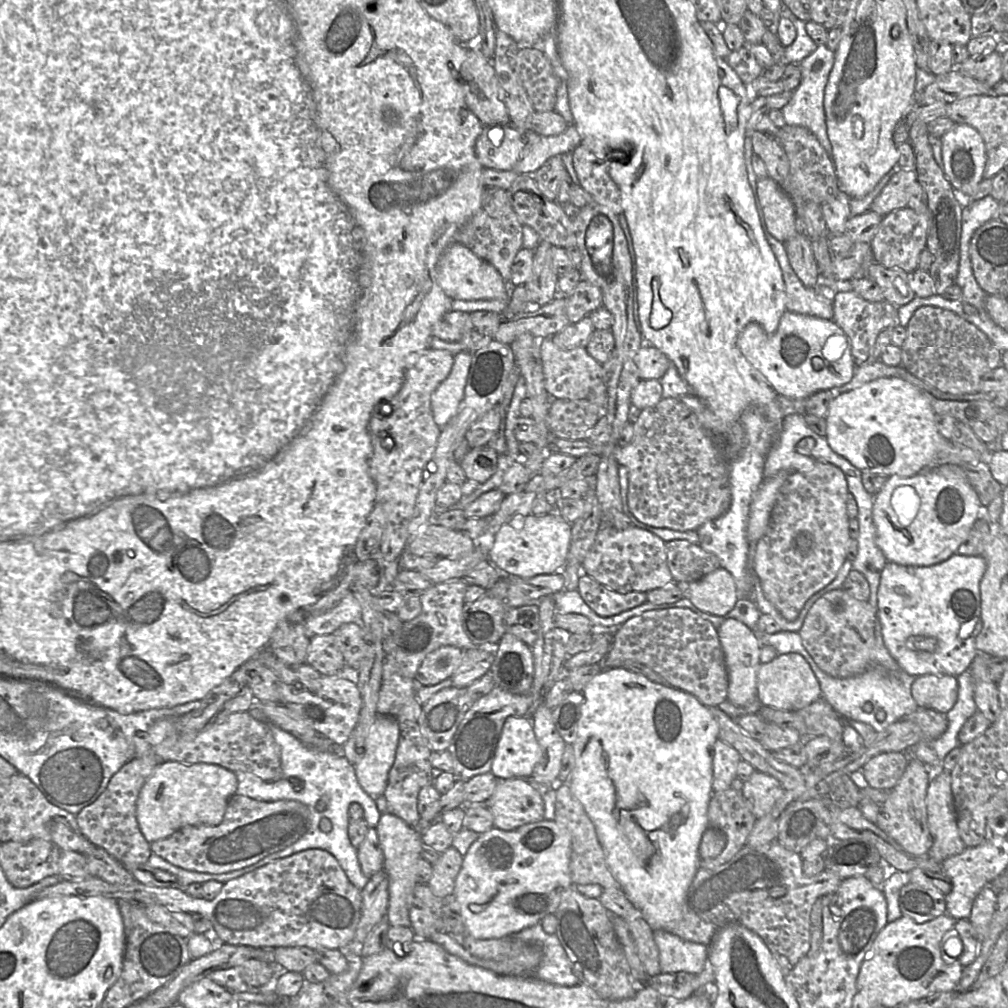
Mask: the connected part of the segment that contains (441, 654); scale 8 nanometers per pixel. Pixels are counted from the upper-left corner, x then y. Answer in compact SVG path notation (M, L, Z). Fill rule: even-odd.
M442 646L426 655L415 675L418 686L430 686L451 678L461 663L464 650Z

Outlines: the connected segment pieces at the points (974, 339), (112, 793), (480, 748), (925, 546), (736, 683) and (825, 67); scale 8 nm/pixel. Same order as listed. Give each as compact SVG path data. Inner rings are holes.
M921 306L906 327L907 337L901 346L901 365L941 392L952 395L979 393L983 377L1002 365L1002 352L987 335L950 310Z
M144 753L133 758L113 775L104 792L76 815L81 832L94 845L104 849L119 861L127 870L146 864L152 853L150 844L140 831L136 809L142 787L158 765L159 762L154 753Z
M499 687L474 701L460 722L447 749L452 755L455 781L467 781L472 777L491 771L498 741L505 720L509 716L530 717L533 698L527 694L512 694Z
M944 465L932 471L903 477L891 475L873 498L873 521L876 543L888 562L903 566L931 566L943 562L957 552L970 528L980 516L982 507L960 467Z
M734 618L726 619L719 626L717 632L728 674L727 699L735 706L747 707L747 705L758 699L757 673L761 664L761 645L758 634L743 622Z
M826 45L817 46L816 50L804 58L800 63L801 80L799 85L792 91L790 101L781 109L787 125L802 126L815 135L821 146L832 158L832 146L829 142L826 126L826 115L824 109L825 87L830 71L835 60L835 52L827 48ZM819 61L821 67L812 69L815 62Z

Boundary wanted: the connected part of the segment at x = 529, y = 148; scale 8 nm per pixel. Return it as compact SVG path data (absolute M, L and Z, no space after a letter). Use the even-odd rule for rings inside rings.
M511 123L491 124L484 125L476 140L475 153L485 168L533 175L549 158L572 152L580 143L581 138L574 124L558 136L543 136L529 129L516 129Z

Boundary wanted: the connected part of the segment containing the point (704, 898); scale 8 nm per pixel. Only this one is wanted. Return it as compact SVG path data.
M776 840L772 841L768 844L758 846L758 847L752 847L749 845L744 845L736 854L735 856L728 861L727 863L715 868L715 869L702 869L699 868L697 873L695 874L695 877L685 895L682 911L680 913L680 918L676 919L674 921L669 922L667 925L665 925L664 931L667 931L668 933L671 933L675 936L678 936L679 938L694 942L703 944L706 946L709 946L715 936L715 934L724 926L732 923L740 924L752 932L756 933L765 943L769 951L771 952L772 956L777 961L783 976L785 977L788 975L794 967L797 965L797 963L805 957L811 947L811 921L810 921L810 915L813 908L814 903L827 895L830 895L839 888L842 878L840 878L837 874L832 873L830 871L823 871L820 874L812 877L808 877L804 874L802 870L802 862L803 859L801 859L799 854L796 854L795 852L792 852L790 850L785 849L783 846L781 846Z

